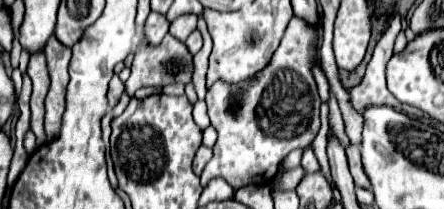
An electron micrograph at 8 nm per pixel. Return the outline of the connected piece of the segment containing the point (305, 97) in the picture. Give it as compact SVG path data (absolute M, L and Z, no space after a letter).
M293 16L279 48L261 74L233 86L229 86L229 82L215 82L207 90L211 126L219 138L213 146L213 158L201 174L203 188L213 178L223 178L235 192L247 184L269 184L281 160L291 150L305 148L313 142L321 126L321 98L317 98L317 84L311 72L317 58L317 40L319 30L309 26L303 18Z

